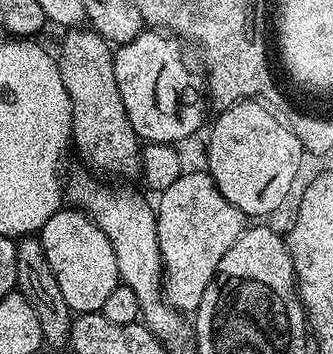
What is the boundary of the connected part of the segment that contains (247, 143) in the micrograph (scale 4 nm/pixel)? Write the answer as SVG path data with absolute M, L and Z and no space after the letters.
M241 101L225 107L208 135L206 170L214 185L245 217L272 215L288 199L306 163L303 145L260 101Z

